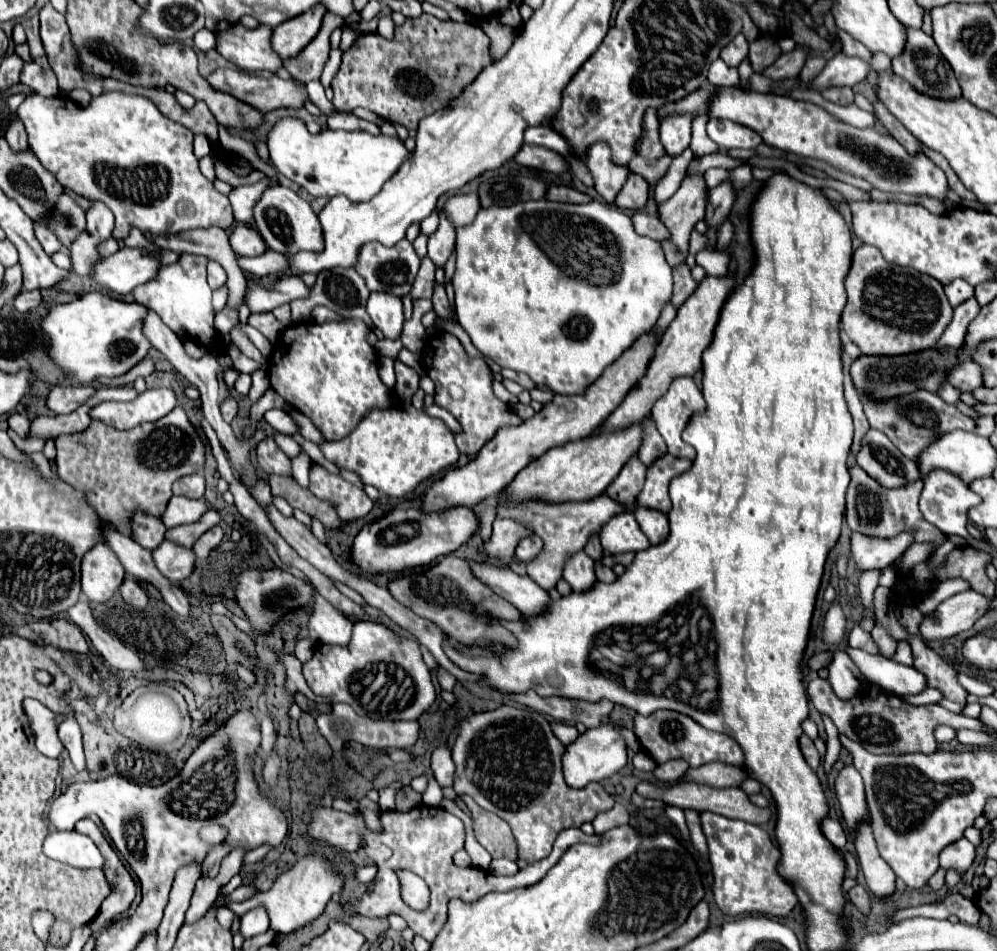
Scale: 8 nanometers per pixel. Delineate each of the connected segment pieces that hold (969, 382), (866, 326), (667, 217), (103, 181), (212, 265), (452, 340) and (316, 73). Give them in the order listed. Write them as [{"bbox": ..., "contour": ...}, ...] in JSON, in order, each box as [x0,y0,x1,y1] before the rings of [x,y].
[{"bbox":[947,361,981,391],"contour":[[[975,361],[961,363],[949,371],[947,381],[961,391],[977,389],[977,387],[981,387],[981,365],[977,365]]]},{"bbox":[841,245,953,355],"contour":[[[871,245],[855,249],[845,289],[849,299],[841,317],[843,331],[865,355],[907,355],[931,349],[953,317],[943,285],[937,279],[887,263]]]},{"bbox":[659,175,707,267],"contour":[[[685,175],[681,181],[681,187],[677,189],[677,193],[667,199],[665,203],[659,205],[659,219],[665,223],[665,227],[671,231],[671,239],[663,241],[663,251],[665,257],[669,261],[671,267],[683,263],[685,255],[687,255],[687,247],[689,247],[689,235],[693,231],[693,225],[697,221],[701,221],[705,217],[705,205],[707,205],[707,185],[705,185],[705,177],[703,175]]]},{"bbox":[17,91,235,241],"contour":[[[109,91],[93,97],[87,107],[79,107],[67,97],[29,95],[19,105],[17,113],[27,129],[29,145],[43,167],[49,169],[65,189],[91,201],[103,201],[113,211],[115,241],[123,241],[133,227],[141,233],[165,237],[165,233],[181,233],[185,229],[231,229],[235,225],[227,195],[219,193],[199,171],[197,157],[193,153],[193,133],[167,119],[147,97],[125,91]]]},{"bbox":[207,261,227,289],"contour":[[[209,261],[207,263],[207,273],[209,273],[209,285],[211,285],[211,289],[217,289],[217,287],[225,285],[227,275],[225,275],[225,269],[221,269],[221,265],[217,265],[215,261]]]},{"bbox":[421,333,523,455],"contour":[[[435,333],[433,337],[427,339],[427,345],[421,353],[421,359],[423,359],[423,365],[427,369],[427,375],[433,379],[435,383],[435,405],[447,409],[461,425],[461,431],[455,435],[455,443],[459,447],[459,451],[463,455],[477,455],[479,449],[497,433],[497,429],[505,427],[505,425],[521,425],[523,419],[505,403],[501,403],[493,391],[491,391],[491,373],[489,373],[489,367],[485,365],[483,359],[471,359],[467,357],[467,353],[463,351],[459,339],[451,333]]]},{"bbox":[283,15,341,83],"contour":[[[325,15],[323,17],[323,25],[317,33],[317,37],[293,59],[285,61],[283,67],[297,79],[301,79],[303,83],[309,83],[313,79],[321,77],[321,71],[329,59],[329,51],[331,51],[331,43],[329,37],[333,33],[333,29],[341,27],[341,19],[337,15]]]}]

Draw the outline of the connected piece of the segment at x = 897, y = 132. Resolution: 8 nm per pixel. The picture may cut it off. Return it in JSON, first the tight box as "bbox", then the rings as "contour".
{"bbox":[873,101,921,153],"contour":[[[875,101],[873,103],[873,109],[875,109],[875,115],[877,115],[877,119],[883,123],[883,127],[909,151],[909,153],[917,153],[917,151],[921,151],[919,149],[919,141],[885,109],[885,105],[881,105],[881,101]]]}

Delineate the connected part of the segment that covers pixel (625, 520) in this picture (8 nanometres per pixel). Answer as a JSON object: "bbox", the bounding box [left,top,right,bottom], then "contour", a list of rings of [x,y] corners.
{"bbox":[601,511,649,555],"contour":[[[631,511],[621,513],[613,517],[607,525],[605,531],[601,533],[601,545],[607,553],[617,555],[617,553],[627,553],[627,551],[641,551],[649,547],[649,539],[643,535],[641,527],[637,525],[635,517]]]}

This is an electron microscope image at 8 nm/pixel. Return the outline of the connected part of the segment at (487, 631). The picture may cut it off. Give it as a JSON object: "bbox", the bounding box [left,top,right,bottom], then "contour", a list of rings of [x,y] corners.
{"bbox":[389,553,529,649],"contour":[[[453,553],[427,571],[403,573],[401,577],[389,583],[389,591],[399,603],[415,611],[419,617],[431,619],[451,639],[465,645],[471,645],[473,641],[485,637],[513,649],[517,645],[517,637],[513,637],[513,633],[509,633],[509,629],[505,629],[501,621],[521,621],[525,627],[529,627],[525,615],[521,615],[521,611],[517,611],[515,605],[511,605],[509,601],[493,593],[489,585],[473,577],[471,565],[465,559],[455,557]]]}

